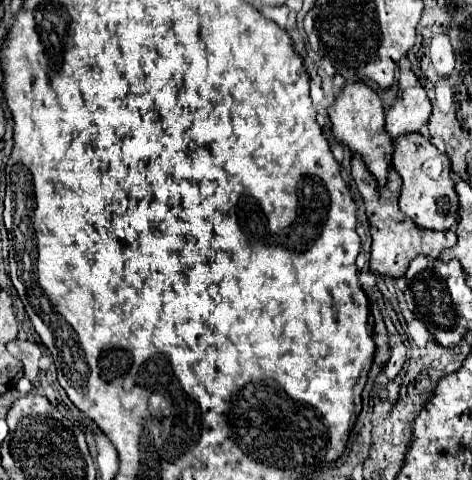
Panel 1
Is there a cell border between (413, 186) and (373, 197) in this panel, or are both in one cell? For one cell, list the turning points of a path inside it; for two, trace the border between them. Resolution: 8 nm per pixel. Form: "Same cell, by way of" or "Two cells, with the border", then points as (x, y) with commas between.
Two cells, with the border (392, 166), (400, 174), (403, 181), (399, 198), (400, 209), (414, 223), (419, 224), (420, 227), (435, 229), (436, 231), (454, 229)

